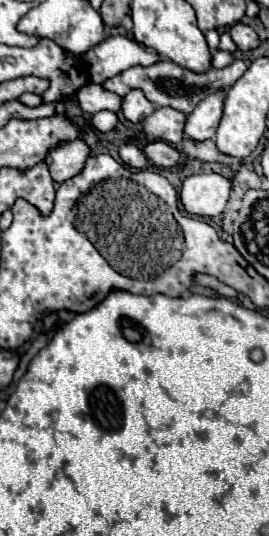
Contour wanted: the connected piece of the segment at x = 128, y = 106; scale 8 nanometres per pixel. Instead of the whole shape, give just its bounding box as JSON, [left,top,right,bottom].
[121,89,155,123]

